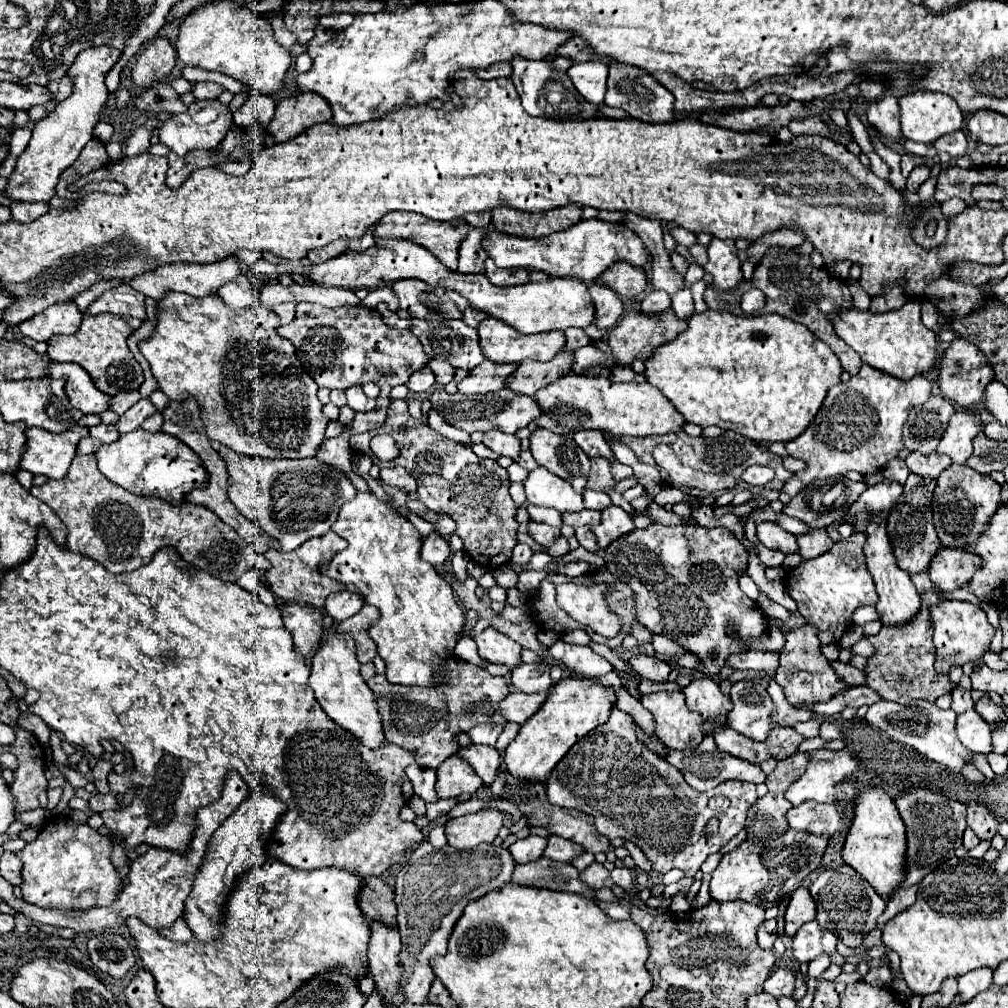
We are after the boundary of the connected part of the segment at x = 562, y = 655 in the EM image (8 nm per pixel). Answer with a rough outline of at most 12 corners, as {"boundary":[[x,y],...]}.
{"boundary":[[559,639],[549,649],[555,659],[585,677],[601,677],[613,665],[585,645]]}

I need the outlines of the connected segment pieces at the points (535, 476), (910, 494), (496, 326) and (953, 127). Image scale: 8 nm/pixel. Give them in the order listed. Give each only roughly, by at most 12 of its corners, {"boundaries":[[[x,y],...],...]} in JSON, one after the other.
{"boundaries":[[[537,467],[525,479],[527,501],[559,513],[583,511],[571,483]],[[911,473],[887,517],[899,567],[927,571],[941,543],[935,479]],[[499,319],[479,323],[487,359],[549,361],[565,333],[525,335]],[[913,91],[899,97],[903,137],[933,143],[961,129],[949,95]]]}

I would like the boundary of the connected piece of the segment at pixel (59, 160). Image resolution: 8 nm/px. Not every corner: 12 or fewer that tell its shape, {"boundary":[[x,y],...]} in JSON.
{"boundary":[[101,45],[69,67],[75,87],[33,127],[5,193],[49,203],[109,97],[119,51]]}

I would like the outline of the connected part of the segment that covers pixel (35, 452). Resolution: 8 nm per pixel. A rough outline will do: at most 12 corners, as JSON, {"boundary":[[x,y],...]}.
{"boundary":[[87,427],[27,429],[21,467],[63,479]]}

